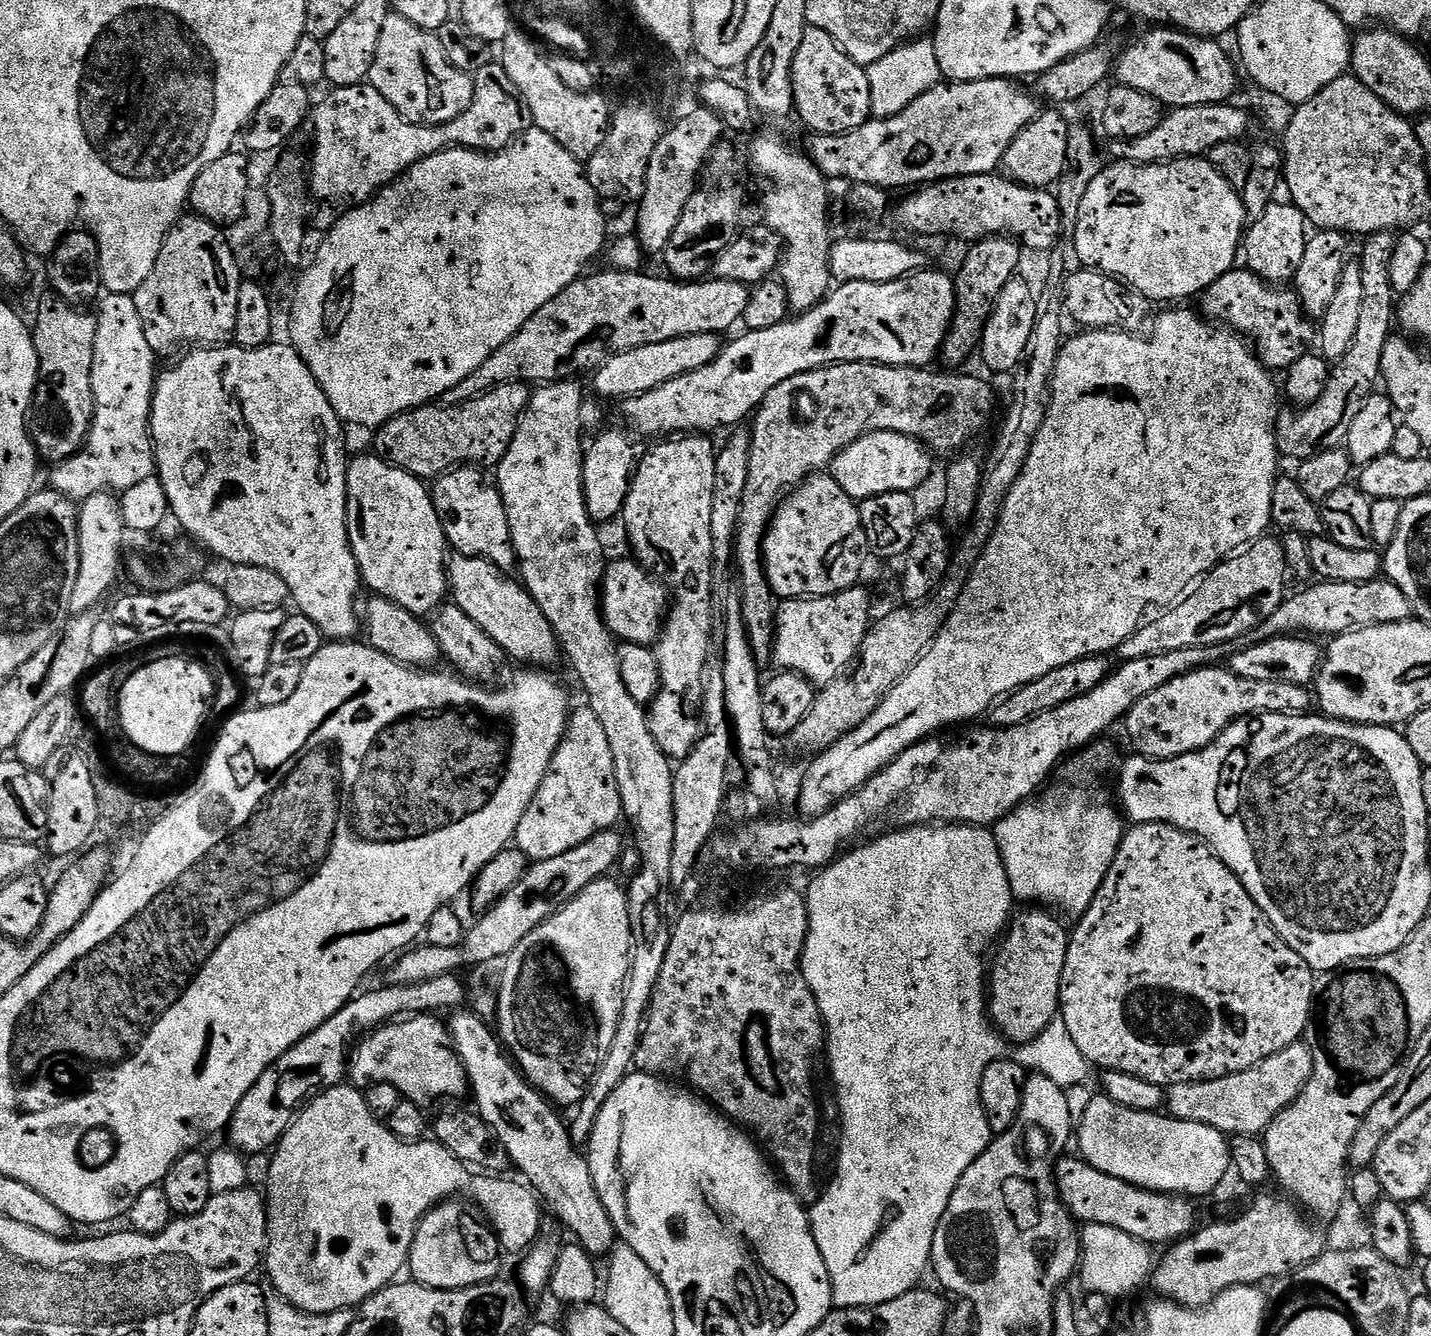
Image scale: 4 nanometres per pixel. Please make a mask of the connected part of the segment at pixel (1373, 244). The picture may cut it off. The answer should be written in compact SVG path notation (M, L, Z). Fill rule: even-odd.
M1395 231L1390 232L1373 232L1371 236L1367 237L1363 241L1364 249L1360 252L1358 257L1358 263L1362 270L1362 311L1361 316L1358 317L1358 331L1354 334L1354 346L1350 346L1350 350L1338 361L1335 361L1334 367L1328 373L1328 381L1326 382L1326 390L1322 394L1322 398L1318 402L1301 407L1297 410L1295 407L1288 406L1281 411L1280 415L1276 417L1276 447L1279 455L1284 456L1296 456L1295 458L1307 458L1314 455L1316 452L1320 452L1324 448L1339 448L1347 441L1350 434L1350 426L1354 422L1354 417L1357 416L1358 410L1362 410L1362 406L1366 406L1366 402L1372 395L1374 395L1375 386L1378 384L1378 377L1380 375L1380 367L1382 366L1382 350L1386 346L1386 342L1392 335L1394 335L1394 321L1398 316L1398 294L1392 289L1392 283L1390 282L1390 258L1394 258L1394 246L1396 245L1398 236Z

